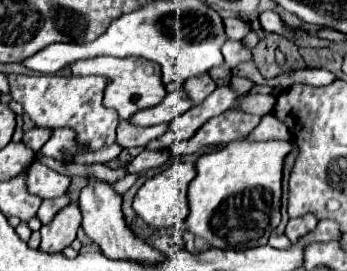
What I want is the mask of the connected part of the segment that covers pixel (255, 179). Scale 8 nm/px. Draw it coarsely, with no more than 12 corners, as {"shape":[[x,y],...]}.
{"shape":[[289,141],[197,159],[185,229],[217,249],[265,245],[281,221]]}

